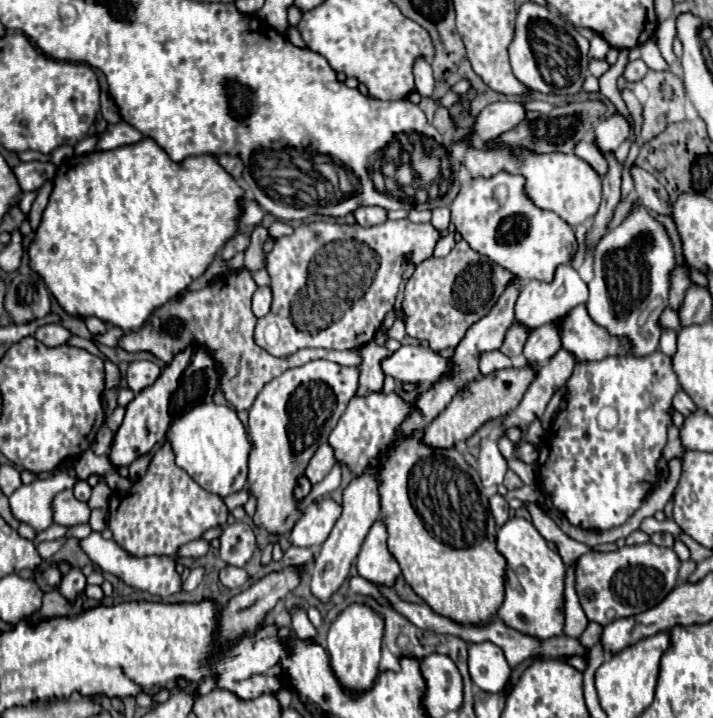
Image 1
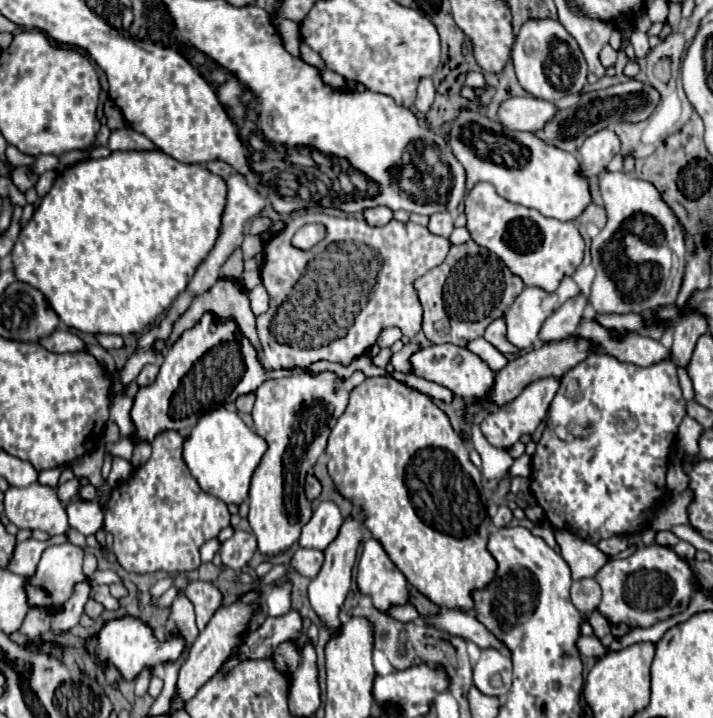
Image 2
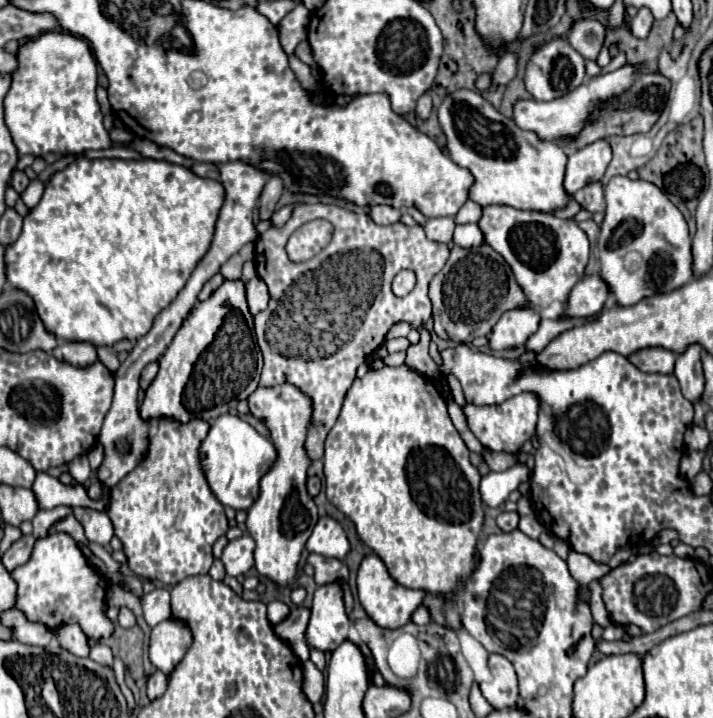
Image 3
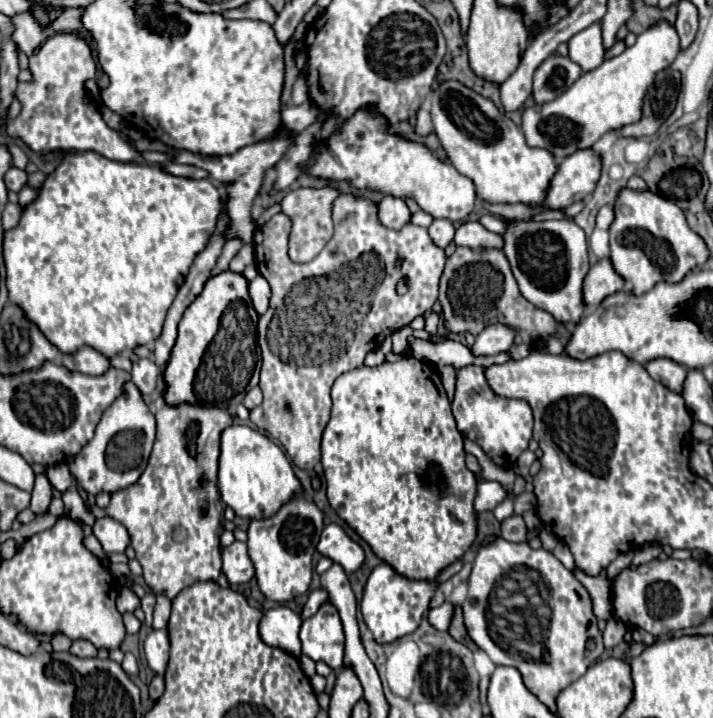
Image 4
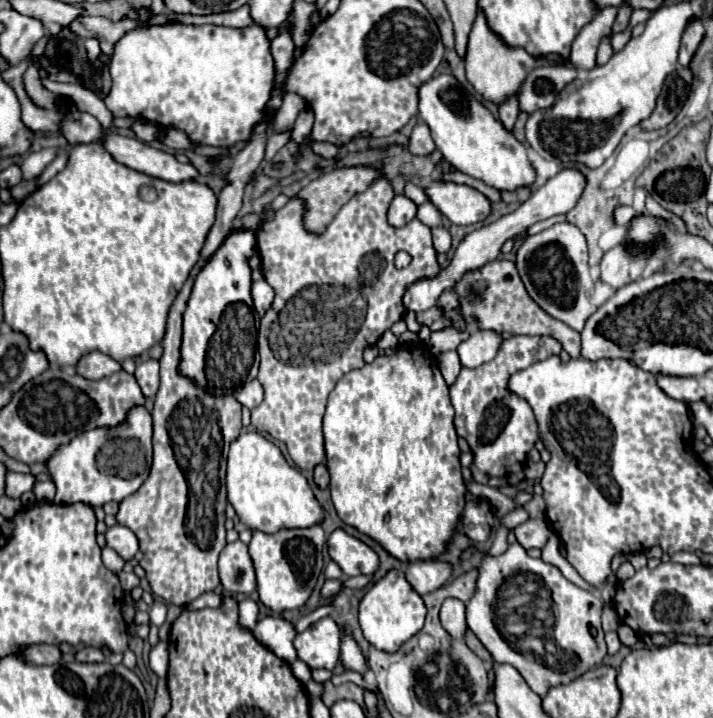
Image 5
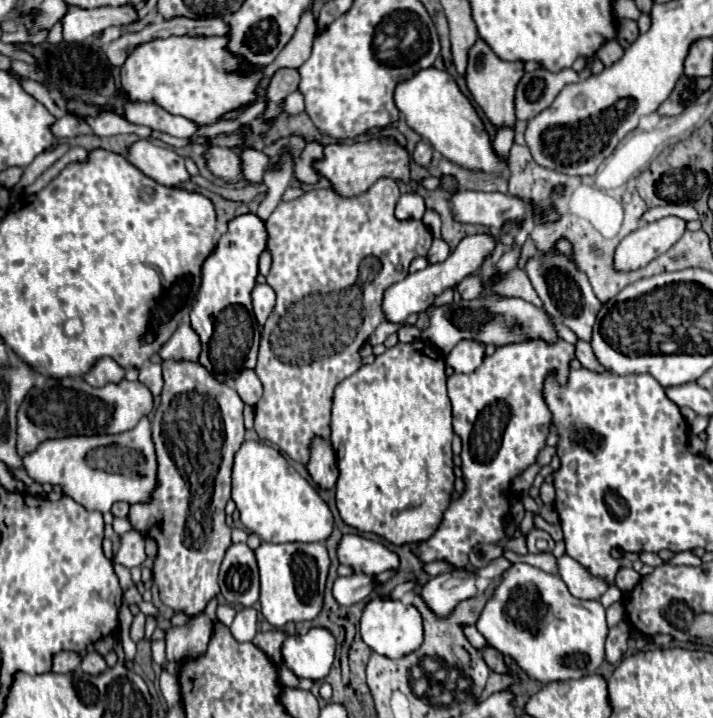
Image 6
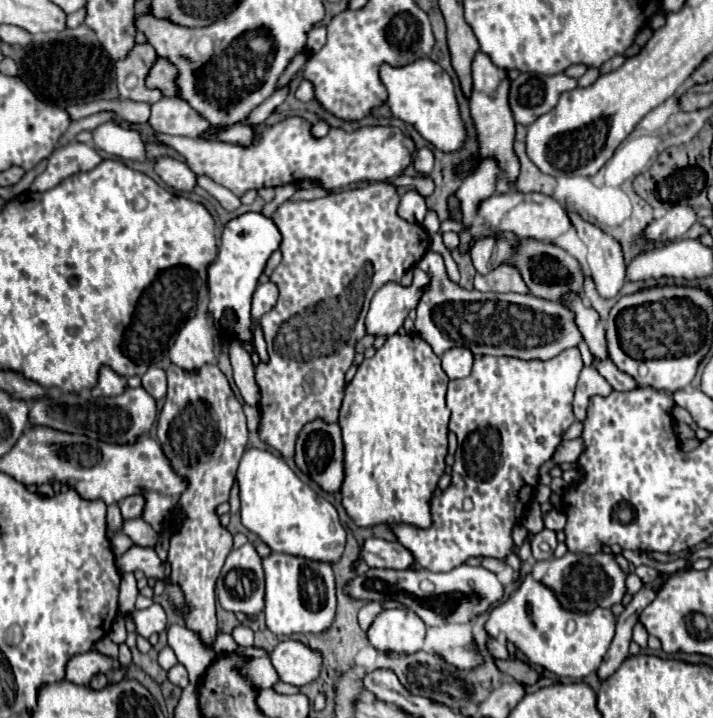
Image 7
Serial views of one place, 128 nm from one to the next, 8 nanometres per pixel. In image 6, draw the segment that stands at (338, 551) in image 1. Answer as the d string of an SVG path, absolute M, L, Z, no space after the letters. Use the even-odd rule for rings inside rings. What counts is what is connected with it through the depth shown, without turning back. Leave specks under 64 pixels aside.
M312 628L308 634L288 636L282 644L282 660L298 678L322 680L334 662L334 636L326 628Z

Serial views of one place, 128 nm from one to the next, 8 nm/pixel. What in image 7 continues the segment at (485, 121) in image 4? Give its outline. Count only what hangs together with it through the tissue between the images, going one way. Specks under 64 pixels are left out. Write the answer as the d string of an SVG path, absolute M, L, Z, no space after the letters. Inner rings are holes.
M420 58L406 66L382 64L380 80L388 92L386 104L396 118L412 124L428 142L432 142L442 152L454 152L464 144L466 130L460 120L454 84L440 64L430 58Z

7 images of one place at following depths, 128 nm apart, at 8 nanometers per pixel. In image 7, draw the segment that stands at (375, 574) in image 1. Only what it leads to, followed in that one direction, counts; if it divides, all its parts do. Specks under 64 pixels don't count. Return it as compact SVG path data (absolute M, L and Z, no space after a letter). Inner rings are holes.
M406 608L382 610L368 630L370 644L384 652L394 650L402 654L414 654L422 650L426 636L426 624Z

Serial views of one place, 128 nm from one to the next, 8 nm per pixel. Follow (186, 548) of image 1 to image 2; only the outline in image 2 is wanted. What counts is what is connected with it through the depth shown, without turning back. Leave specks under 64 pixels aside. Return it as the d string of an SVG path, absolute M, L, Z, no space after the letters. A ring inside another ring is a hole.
M214 538L214 540L208 540L202 548L200 548L200 554L202 554L202 562L212 562L214 554L220 550L220 542Z

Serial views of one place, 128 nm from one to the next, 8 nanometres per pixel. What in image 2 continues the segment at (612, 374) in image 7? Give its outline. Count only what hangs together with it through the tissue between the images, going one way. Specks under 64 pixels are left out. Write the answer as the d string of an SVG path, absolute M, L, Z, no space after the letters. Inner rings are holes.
M474 240L460 246L450 246L450 254L444 264L430 270L426 276L414 280L422 308L424 324L422 330L434 344L456 344L466 346L470 340L480 338L488 324L504 316L506 308L512 306L516 296L522 292L524 282L508 270L508 266L486 248L480 248ZM448 280L448 302L444 288Z

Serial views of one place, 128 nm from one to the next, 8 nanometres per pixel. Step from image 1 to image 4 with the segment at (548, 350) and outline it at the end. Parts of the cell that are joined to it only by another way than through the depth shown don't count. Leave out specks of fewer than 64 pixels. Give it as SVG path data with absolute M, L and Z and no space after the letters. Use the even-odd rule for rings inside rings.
M610 258L598 260L586 280L584 280L584 302L588 306L598 306L606 296L622 290L626 286L626 280L612 268Z

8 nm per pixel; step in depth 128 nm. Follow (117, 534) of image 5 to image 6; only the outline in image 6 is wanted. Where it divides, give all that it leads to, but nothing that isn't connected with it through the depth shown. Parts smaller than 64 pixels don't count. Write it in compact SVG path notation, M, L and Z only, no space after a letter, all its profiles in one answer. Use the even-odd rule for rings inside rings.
M136 530L126 532L120 536L122 538L122 546L114 556L116 564L122 564L126 568L134 568L140 566L146 560L146 552L144 552L144 536Z

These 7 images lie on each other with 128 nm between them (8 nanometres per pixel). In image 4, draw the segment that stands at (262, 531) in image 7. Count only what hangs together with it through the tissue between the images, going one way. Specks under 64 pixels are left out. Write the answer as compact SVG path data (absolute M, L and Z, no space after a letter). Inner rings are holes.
M234 424L222 432L218 486L222 500L236 512L236 516L248 520L274 516L302 490L302 484L296 478L284 452L268 436L244 424Z

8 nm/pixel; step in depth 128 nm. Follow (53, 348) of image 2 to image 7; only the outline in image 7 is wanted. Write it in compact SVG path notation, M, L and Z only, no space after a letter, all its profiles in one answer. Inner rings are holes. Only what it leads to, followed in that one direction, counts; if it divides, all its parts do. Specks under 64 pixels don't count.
M104 366L100 370L98 384L92 390L92 396L120 396L120 392L124 392L124 388L126 388L126 378L118 376L108 366Z

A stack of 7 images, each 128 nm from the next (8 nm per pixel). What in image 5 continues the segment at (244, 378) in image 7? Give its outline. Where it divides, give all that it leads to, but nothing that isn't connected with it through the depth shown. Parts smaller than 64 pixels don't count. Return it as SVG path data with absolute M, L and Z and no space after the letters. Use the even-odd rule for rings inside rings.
M250 380L240 388L240 392L236 392L236 396L242 406L252 410L254 406L258 406L262 402L262 386L258 380Z

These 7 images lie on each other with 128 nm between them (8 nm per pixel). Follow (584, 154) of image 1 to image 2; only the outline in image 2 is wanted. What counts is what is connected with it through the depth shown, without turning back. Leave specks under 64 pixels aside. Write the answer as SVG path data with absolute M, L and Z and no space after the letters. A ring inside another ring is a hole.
M602 172L598 176L598 184L608 222L600 230L600 234L592 238L592 266L596 268L596 278L590 290L590 304L600 314L640 314L666 304L674 304L686 268L684 232L676 214L670 210L652 182L640 180L636 176L626 176L624 172Z

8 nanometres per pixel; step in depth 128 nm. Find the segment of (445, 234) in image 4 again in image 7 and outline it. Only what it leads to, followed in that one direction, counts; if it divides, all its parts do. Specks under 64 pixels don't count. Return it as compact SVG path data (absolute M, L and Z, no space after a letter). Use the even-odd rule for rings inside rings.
M426 252L418 266L428 274L430 282L416 306L414 330L432 346L436 356L442 356L454 346L464 346L474 356L488 354L520 360L550 360L582 342L580 330L576 328L576 314L568 312L560 302L550 302L532 294L484 294L466 290L448 278L444 260L436 252Z

